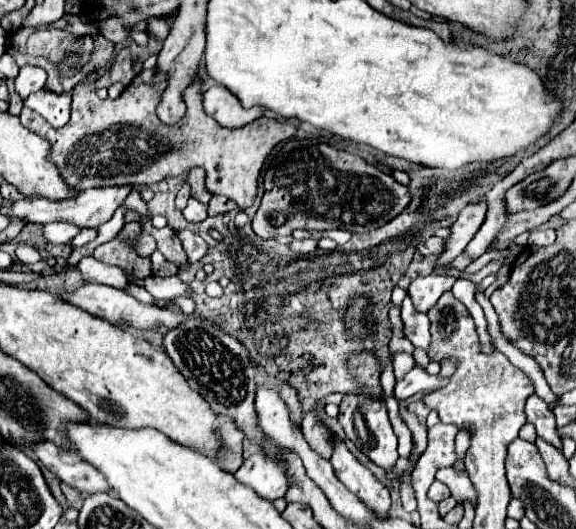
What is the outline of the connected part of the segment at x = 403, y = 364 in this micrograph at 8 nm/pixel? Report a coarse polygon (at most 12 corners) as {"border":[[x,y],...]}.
{"border":[[395,353],[393,371],[401,379],[415,359],[411,353]]}

